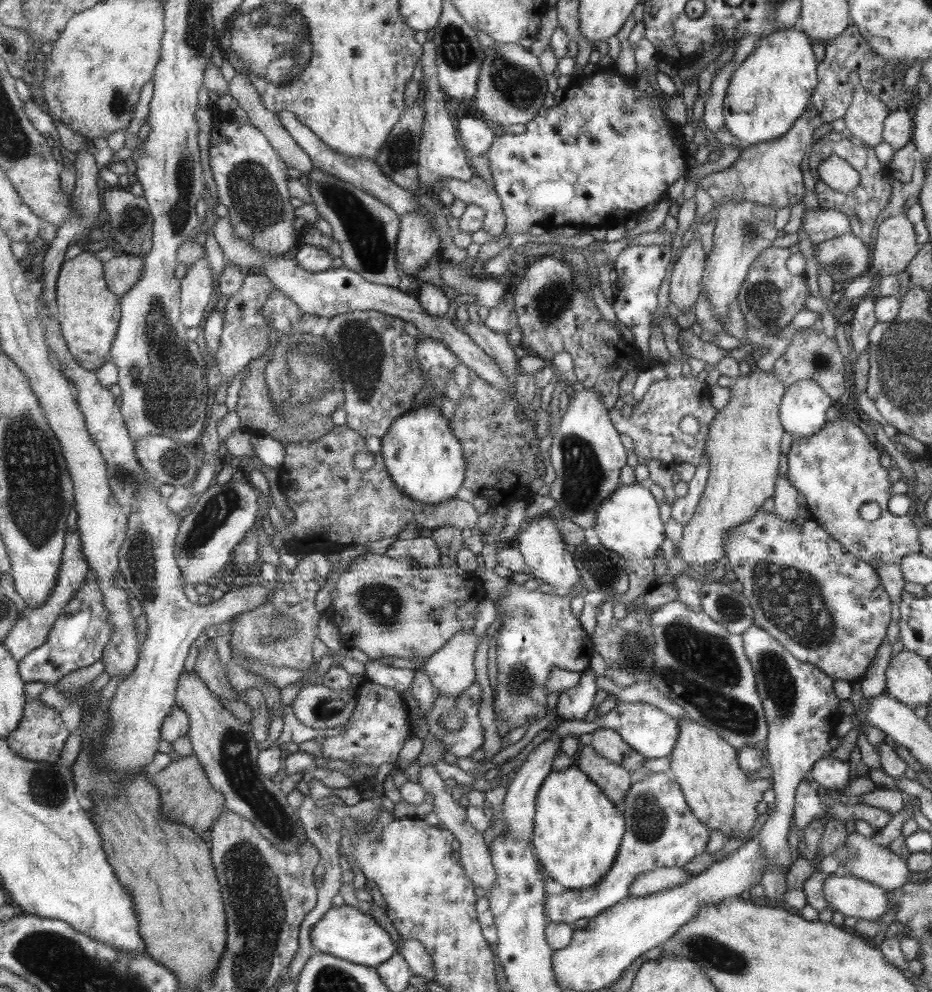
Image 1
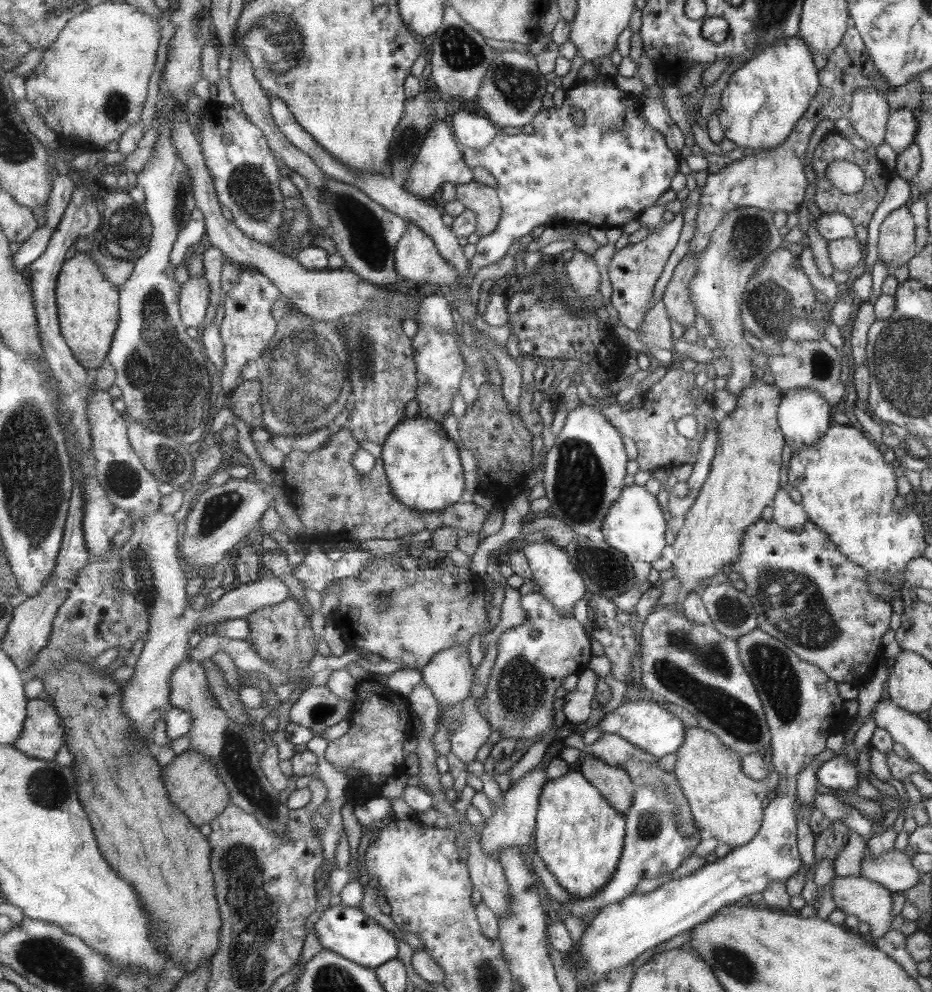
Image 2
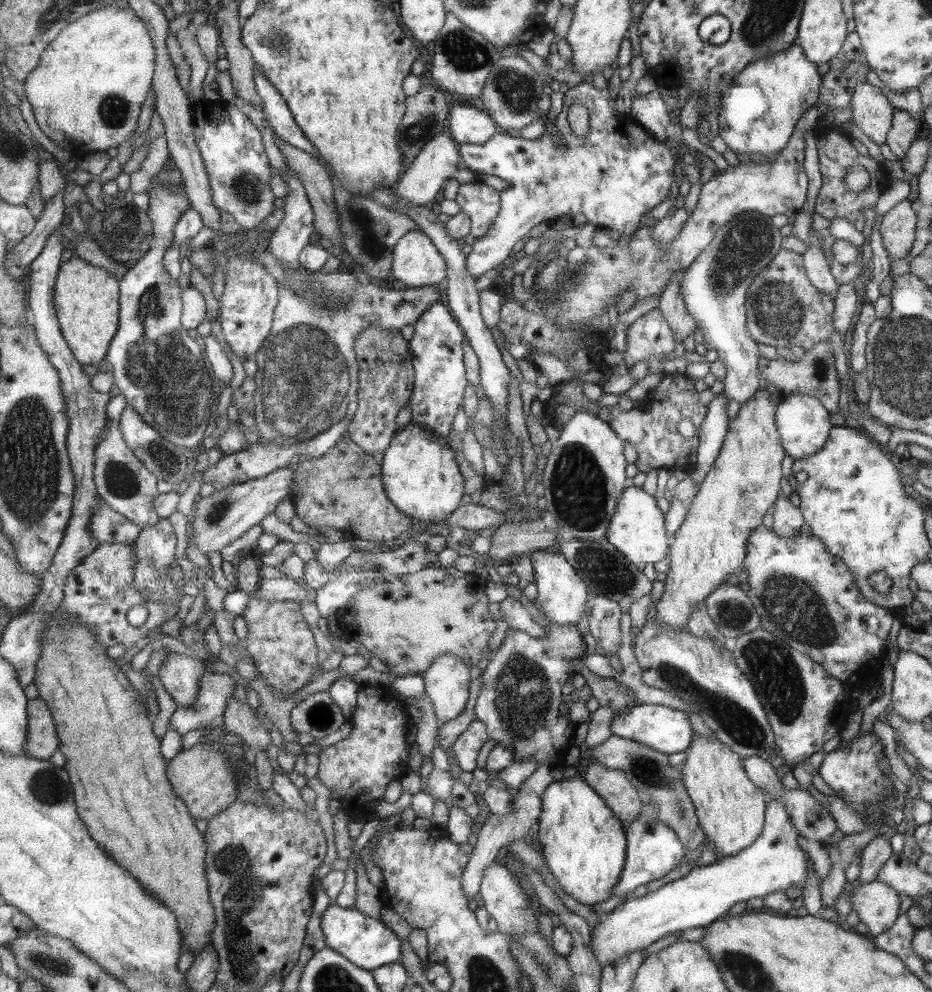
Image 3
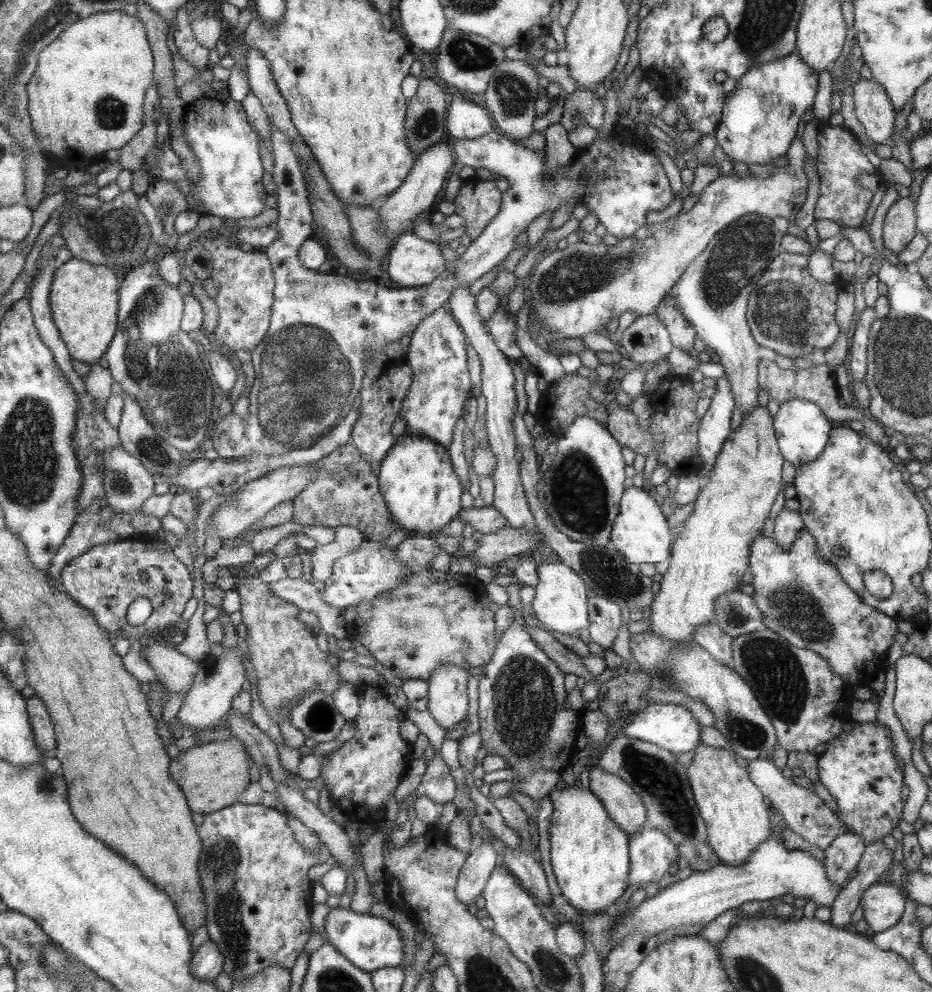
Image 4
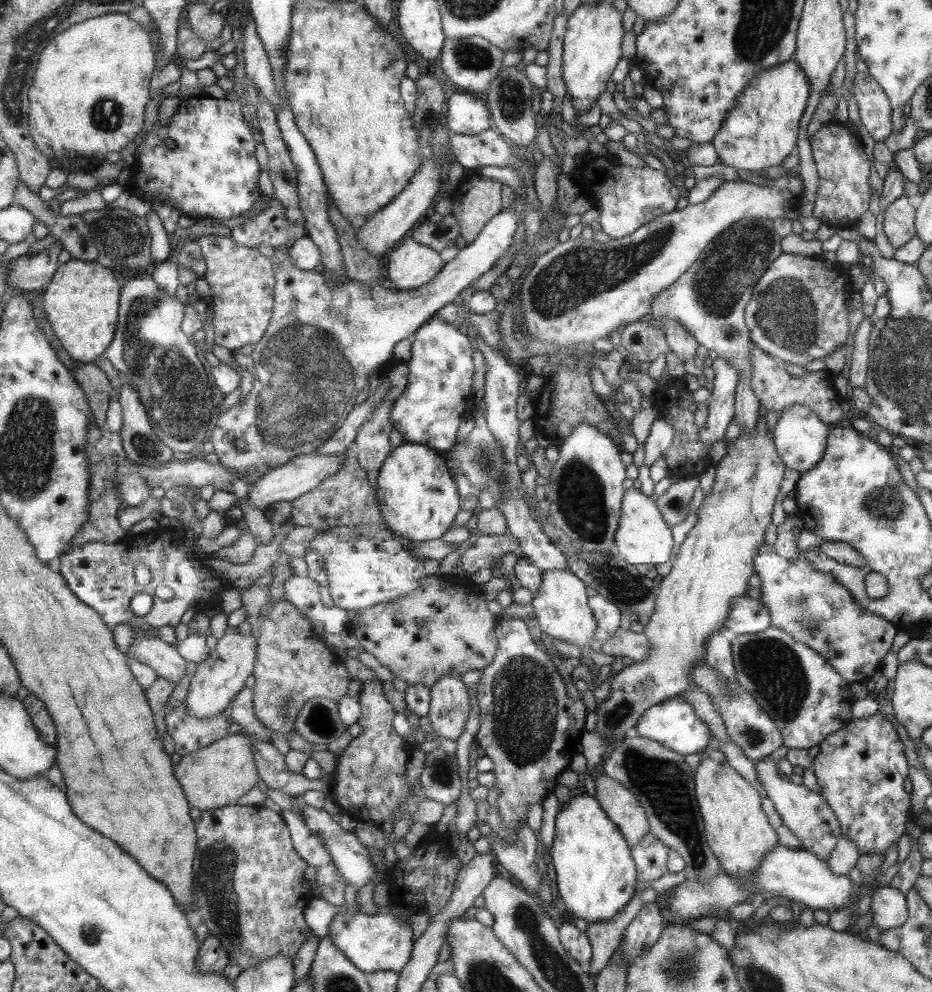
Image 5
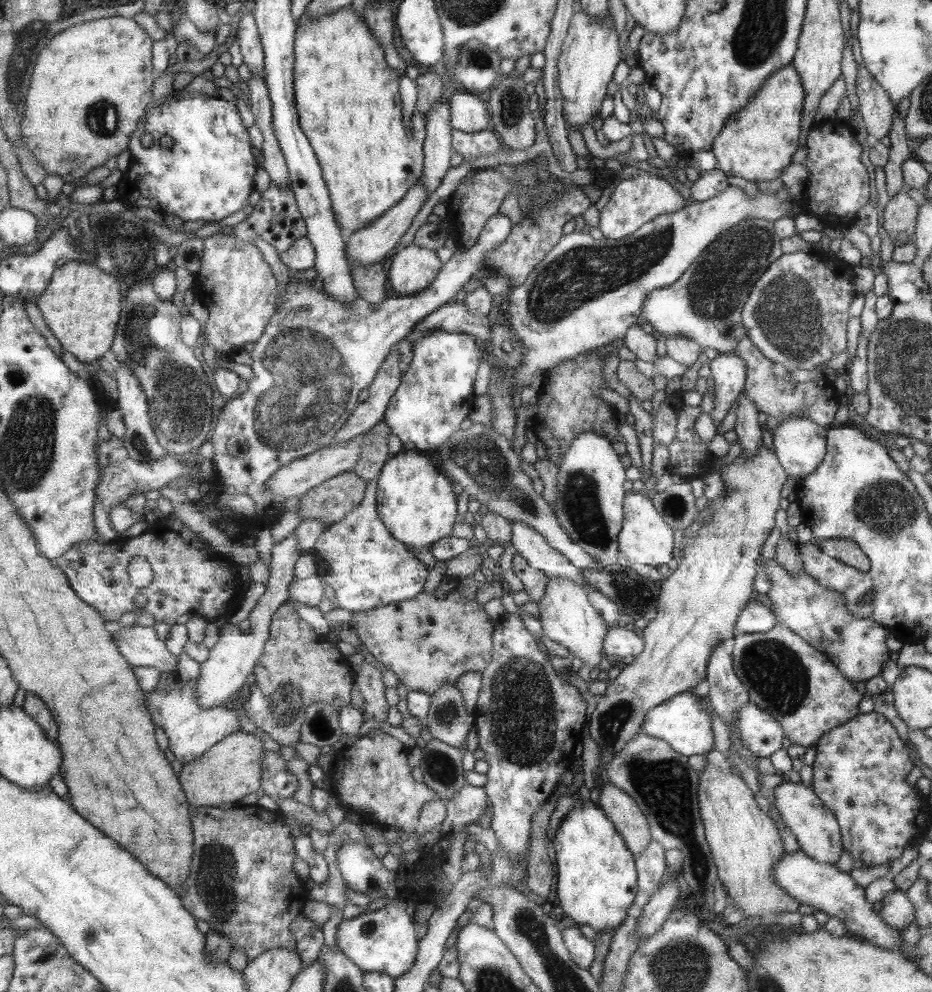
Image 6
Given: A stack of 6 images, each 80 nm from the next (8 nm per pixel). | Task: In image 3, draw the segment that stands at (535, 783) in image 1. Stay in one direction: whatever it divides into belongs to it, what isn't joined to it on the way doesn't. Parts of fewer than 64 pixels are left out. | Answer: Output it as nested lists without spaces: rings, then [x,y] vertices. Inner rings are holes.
[[[518,787],[510,800],[510,809],[504,815],[491,815],[486,818],[482,827],[478,829],[477,842],[472,848],[466,868],[463,869],[462,891],[464,895],[472,896],[472,898],[477,896],[479,884],[483,880],[483,872],[494,862],[498,849],[511,845],[517,839],[523,839],[523,836],[529,832],[531,824],[538,819],[540,812],[540,796],[524,787]]]

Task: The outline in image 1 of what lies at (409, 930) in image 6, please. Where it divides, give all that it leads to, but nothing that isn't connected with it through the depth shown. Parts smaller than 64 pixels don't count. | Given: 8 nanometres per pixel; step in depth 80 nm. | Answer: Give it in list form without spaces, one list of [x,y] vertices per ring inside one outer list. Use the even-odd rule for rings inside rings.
[[[344,904],[329,910],[321,918],[321,922],[315,924],[311,936],[318,952],[368,967],[377,968],[378,964],[385,963],[395,953],[395,945],[386,929],[379,926],[367,913],[363,914],[357,908]]]

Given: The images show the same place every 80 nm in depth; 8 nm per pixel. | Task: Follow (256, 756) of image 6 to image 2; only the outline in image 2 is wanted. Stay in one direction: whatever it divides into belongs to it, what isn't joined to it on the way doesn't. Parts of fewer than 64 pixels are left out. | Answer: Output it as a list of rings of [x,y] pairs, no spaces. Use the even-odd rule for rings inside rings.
[[[189,748],[185,753],[177,755],[167,768],[162,770],[162,779],[165,780],[170,799],[190,816],[191,822],[197,827],[203,824],[211,825],[231,804],[230,789],[218,777],[218,768],[196,750]]]

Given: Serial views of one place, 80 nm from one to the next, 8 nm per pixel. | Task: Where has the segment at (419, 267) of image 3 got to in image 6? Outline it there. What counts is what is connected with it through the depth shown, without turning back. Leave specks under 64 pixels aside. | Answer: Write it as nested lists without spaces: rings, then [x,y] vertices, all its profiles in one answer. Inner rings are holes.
[[[411,243],[391,257],[386,280],[399,296],[413,295],[429,287],[441,268],[435,251]]]

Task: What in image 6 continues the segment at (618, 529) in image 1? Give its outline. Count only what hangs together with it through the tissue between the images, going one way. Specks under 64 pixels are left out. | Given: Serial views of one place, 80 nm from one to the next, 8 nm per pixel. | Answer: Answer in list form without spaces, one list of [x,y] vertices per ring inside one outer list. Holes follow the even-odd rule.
[[[630,490],[623,500],[623,513],[625,519],[618,532],[618,551],[625,556],[628,564],[647,564],[647,566],[661,566],[671,560],[673,550],[673,536],[671,527],[662,520],[658,510],[651,506],[651,500],[644,494],[635,494]]]

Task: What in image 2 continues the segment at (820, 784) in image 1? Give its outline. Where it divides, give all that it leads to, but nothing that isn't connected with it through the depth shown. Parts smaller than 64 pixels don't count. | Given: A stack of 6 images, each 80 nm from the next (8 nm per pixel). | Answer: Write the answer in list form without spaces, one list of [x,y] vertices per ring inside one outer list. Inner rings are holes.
[[[866,744],[859,753],[855,764],[849,762],[843,754],[834,756],[819,764],[816,770],[816,780],[831,790],[845,790],[855,792],[857,784],[857,774],[865,776],[869,771],[869,752]]]

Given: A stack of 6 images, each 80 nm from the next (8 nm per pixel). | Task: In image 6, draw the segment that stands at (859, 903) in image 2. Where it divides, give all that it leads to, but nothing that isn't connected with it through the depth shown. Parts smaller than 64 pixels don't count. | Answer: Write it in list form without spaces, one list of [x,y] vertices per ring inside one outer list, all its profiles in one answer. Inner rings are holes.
[[[894,889],[887,892],[879,902],[881,902],[879,914],[883,922],[891,928],[900,931],[915,920],[915,909],[903,891]]]

